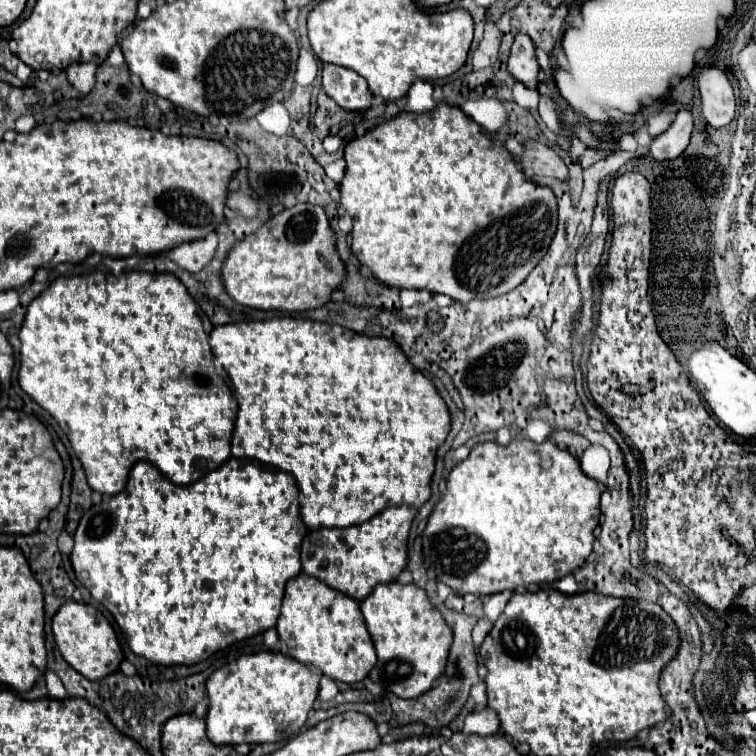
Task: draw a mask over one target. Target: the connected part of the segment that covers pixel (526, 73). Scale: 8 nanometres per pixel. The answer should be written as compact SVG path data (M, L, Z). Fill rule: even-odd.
M516 35L512 53L508 59L508 71L514 75L516 81L524 83L530 89L538 87L538 73L540 65L536 61L536 49L528 35Z

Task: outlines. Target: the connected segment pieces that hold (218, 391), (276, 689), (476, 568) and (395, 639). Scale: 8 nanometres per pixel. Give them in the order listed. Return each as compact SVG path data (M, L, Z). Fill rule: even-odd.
M95 270L84 273L84 275L58 277L28 307L24 325L20 329L20 341L22 341L20 361L22 363L20 363L18 381L20 381L20 387L40 407L44 407L60 423L60 427L68 433L68 439L70 439L76 455L82 461L88 483L94 491L106 493L106 495L116 495L118 491L124 489L130 467L142 459L156 465L172 483L190 485L190 483L202 479L202 475L208 475L210 471L218 469L230 457L228 449L230 449L230 439L232 439L236 409L238 409L236 407L238 401L236 401L236 395L234 395L234 389L232 389L228 377L220 375L220 379L218 379L218 373L214 367L214 355L212 355L212 349L208 343L212 329L214 329L214 325L210 323L210 319L204 315L204 311L198 307L198 303L194 303L194 299L186 291L186 287L182 287L182 283L178 283L178 279L170 273L144 273L144 271L134 270L122 273L120 277L114 277L112 273L107 274Z
M258 651L216 669L208 683L208 739L216 745L284 743L298 735L318 697L318 667L294 661L284 653Z
M520 439L508 447L492 441L480 443L448 475L446 493L422 533L424 555L434 565L438 581L444 581L460 595L492 595L530 583L552 583L576 571L592 553L594 529L600 519L600 495L604 491L604 483L584 475L578 459L552 441L538 445L530 439Z
M398 581L376 585L360 603L360 609L378 653L378 663L370 671L370 679L402 699L426 693L444 673L452 645L452 629L442 613L430 603L426 591L414 583L400 585Z

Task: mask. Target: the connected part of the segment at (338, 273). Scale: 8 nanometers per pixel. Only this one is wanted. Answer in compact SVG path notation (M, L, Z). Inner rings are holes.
M302 203L274 215L254 235L246 237L242 243L236 243L234 249L230 249L226 263L222 265L222 277L228 295L240 305L252 309L264 309L264 311L276 309L276 311L296 313L326 305L330 301L330 295L344 283L346 265L336 251L336 233L330 227L326 211L318 205Z

